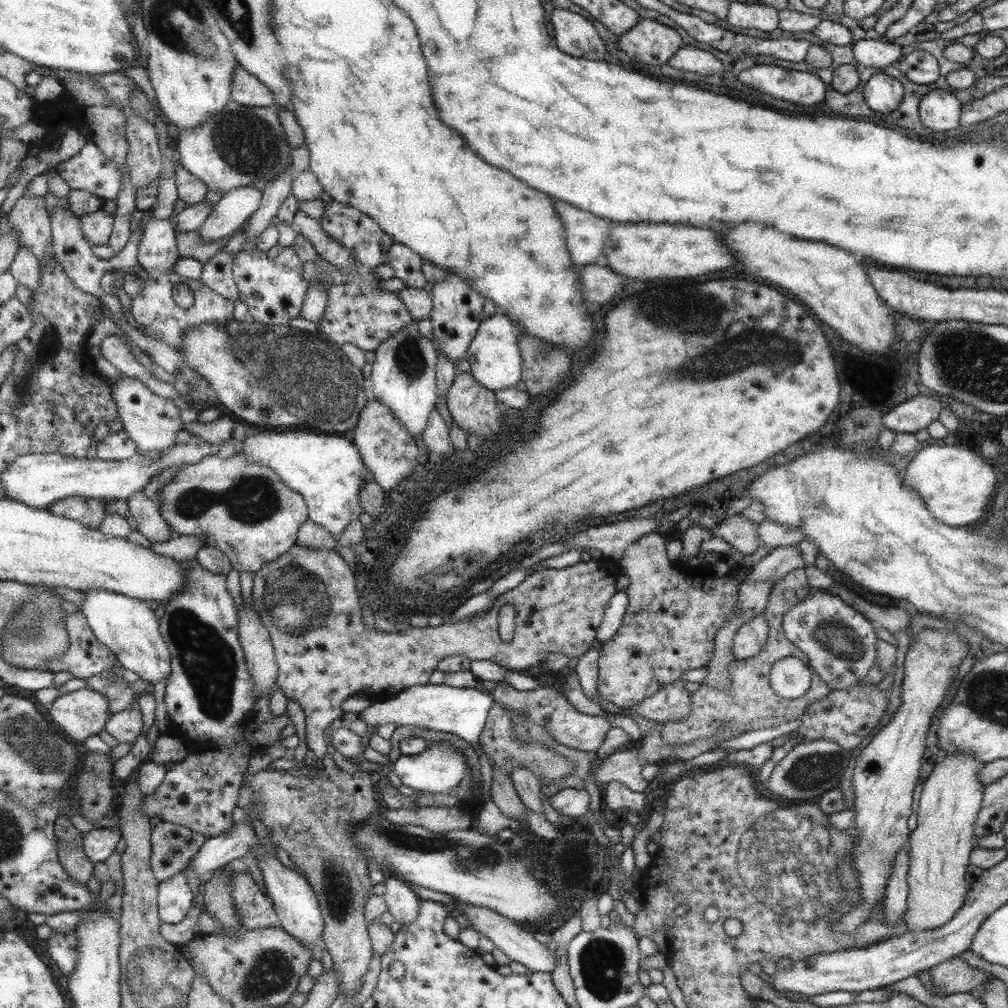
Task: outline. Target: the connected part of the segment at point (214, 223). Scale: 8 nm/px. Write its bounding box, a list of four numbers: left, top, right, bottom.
[199,186,263,242]

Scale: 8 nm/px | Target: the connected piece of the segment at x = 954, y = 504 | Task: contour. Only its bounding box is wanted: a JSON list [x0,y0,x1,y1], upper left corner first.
[903,445,996,528]

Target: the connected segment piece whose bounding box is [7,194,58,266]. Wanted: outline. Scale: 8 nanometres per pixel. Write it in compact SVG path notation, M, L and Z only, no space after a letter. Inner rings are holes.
M27 194L20 199L9 214L7 230L18 231L21 234L21 248L31 248L39 256L42 266L58 261L53 245L53 215L52 211L48 210L48 202L44 196Z

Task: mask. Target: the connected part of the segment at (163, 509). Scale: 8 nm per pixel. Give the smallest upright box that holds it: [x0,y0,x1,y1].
[158,453,310,572]

